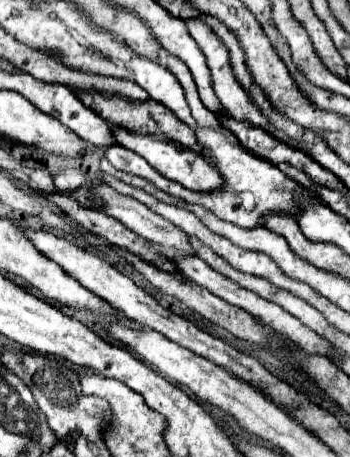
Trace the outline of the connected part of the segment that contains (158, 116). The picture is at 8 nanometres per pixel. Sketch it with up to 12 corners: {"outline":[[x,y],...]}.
{"outline":[[77,92],[109,124],[201,154],[193,130],[153,100]]}

